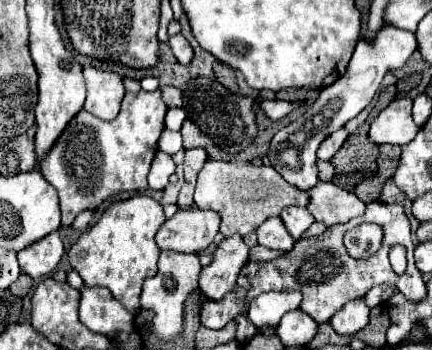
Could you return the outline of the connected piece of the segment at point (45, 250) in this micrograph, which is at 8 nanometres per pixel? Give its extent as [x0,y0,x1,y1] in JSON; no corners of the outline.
[17,232,63,278]

